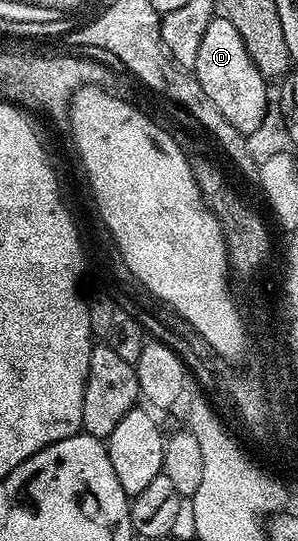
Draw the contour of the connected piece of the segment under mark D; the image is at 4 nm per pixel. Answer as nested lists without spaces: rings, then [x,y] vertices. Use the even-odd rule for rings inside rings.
[[[216,16],[211,20],[197,50],[197,61],[191,69],[195,80],[201,84],[203,91],[214,102],[229,124],[250,136],[261,128],[267,112],[269,92],[268,81],[263,77],[257,66],[249,58],[245,44],[241,42],[241,34],[224,16]]]

